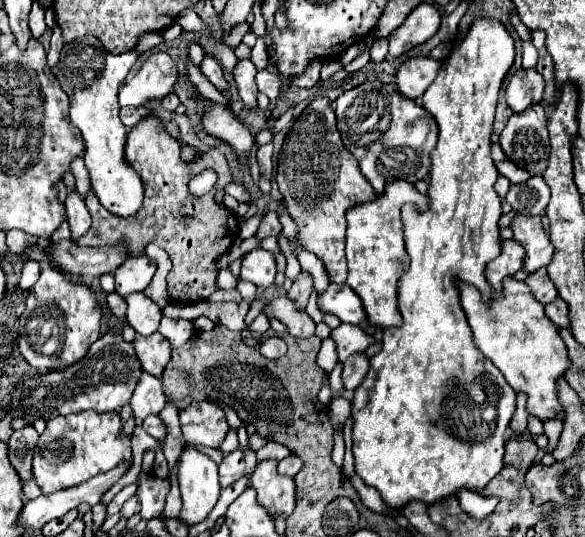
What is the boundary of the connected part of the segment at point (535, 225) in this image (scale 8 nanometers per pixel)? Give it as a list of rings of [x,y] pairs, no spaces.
[[[516,214],[510,228],[514,230],[514,240],[520,242],[526,250],[526,256],[524,256],[526,272],[536,272],[538,268],[550,264],[554,246],[542,228],[540,216]]]

